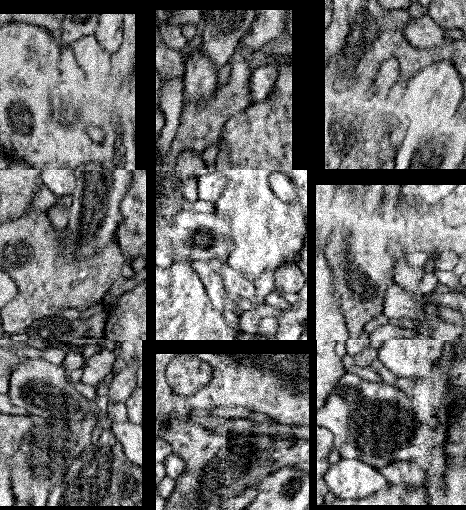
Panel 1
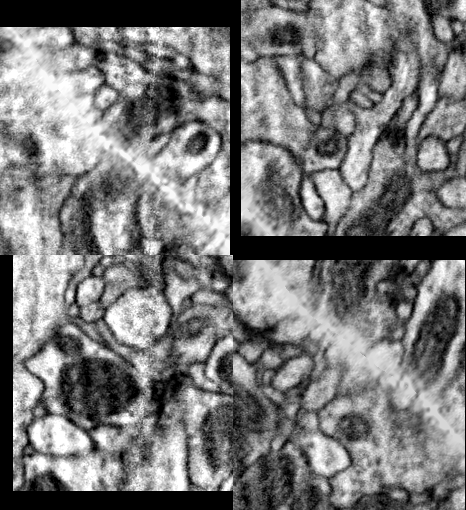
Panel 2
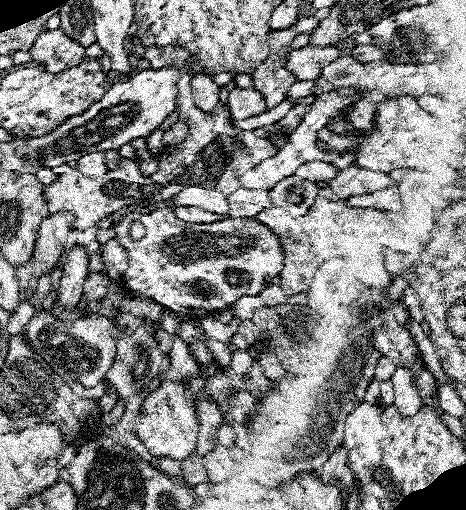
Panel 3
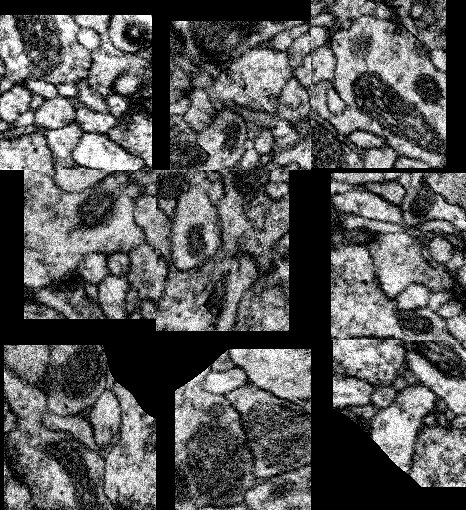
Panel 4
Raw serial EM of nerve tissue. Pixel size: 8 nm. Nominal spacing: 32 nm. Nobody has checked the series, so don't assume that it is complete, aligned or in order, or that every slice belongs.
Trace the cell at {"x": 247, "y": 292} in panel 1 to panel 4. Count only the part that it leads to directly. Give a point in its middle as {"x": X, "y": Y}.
{"x": 362, "y": 203}

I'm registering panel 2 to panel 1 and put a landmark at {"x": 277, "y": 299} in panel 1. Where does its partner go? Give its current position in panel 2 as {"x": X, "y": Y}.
{"x": 361, "y": 96}

